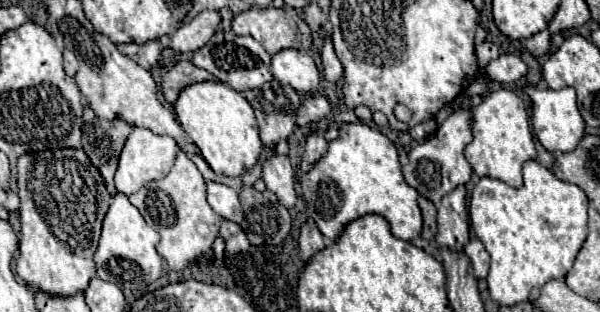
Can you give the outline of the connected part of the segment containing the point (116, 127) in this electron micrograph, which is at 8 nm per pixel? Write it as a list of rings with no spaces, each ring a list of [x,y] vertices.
[[[84,109],[84,123],[82,123],[82,149],[102,173],[108,193],[114,197],[118,191],[114,187],[114,173],[118,167],[118,155],[122,153],[124,139],[128,127],[122,123],[108,123],[98,119],[94,111]]]

